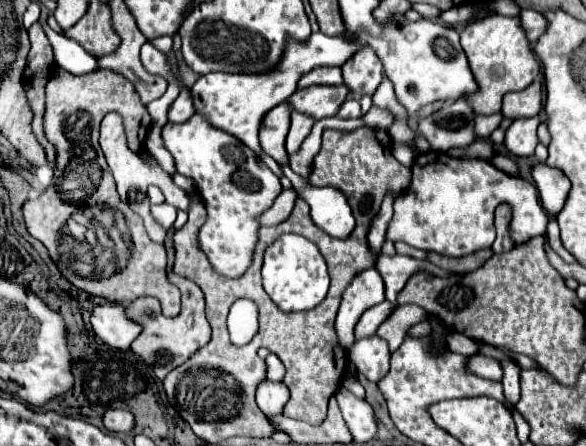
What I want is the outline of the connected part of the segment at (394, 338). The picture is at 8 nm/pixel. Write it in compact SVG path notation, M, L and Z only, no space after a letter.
M396 306L396 310L388 316L388 320L380 324L378 336L388 340L390 352L394 352L404 342L408 330L426 318L428 312L424 312L424 308L420 306Z

